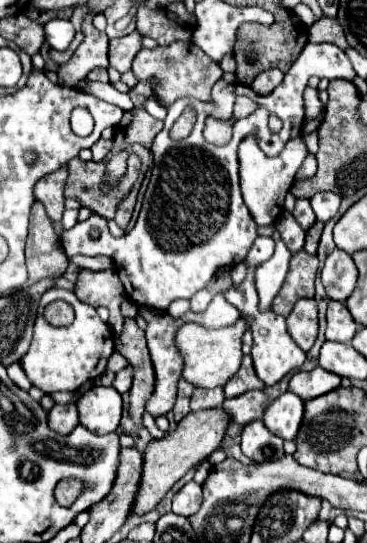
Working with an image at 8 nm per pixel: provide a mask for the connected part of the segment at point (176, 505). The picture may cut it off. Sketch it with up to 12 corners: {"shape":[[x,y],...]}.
{"shape":[[188,482],[174,494],[172,512],[192,516],[202,504],[202,488]]}

